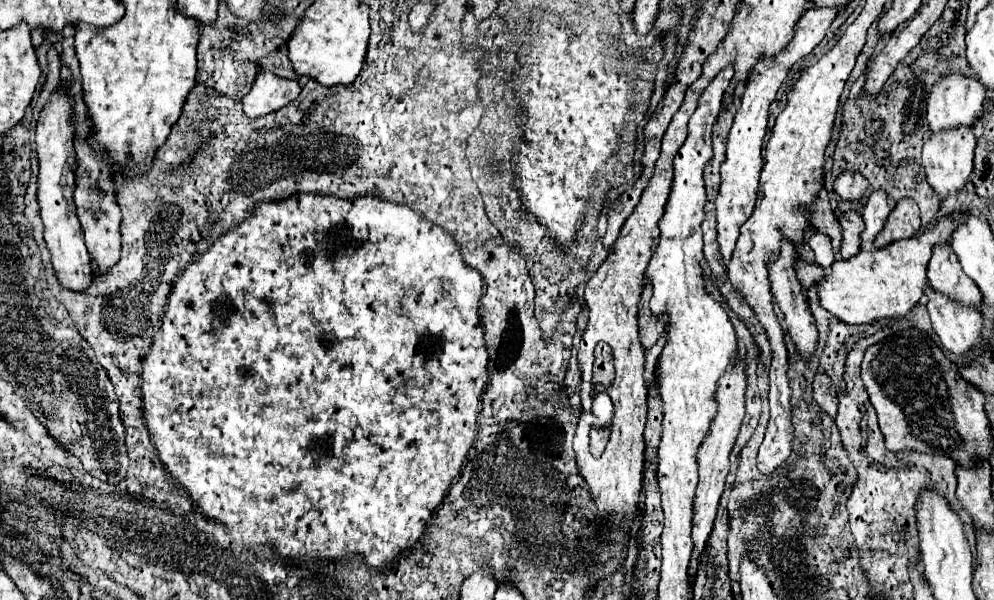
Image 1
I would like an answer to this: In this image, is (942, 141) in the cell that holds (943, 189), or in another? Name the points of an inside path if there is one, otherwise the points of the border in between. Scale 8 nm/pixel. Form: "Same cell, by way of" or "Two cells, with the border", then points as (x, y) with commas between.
Same cell, by way of (943, 173)

